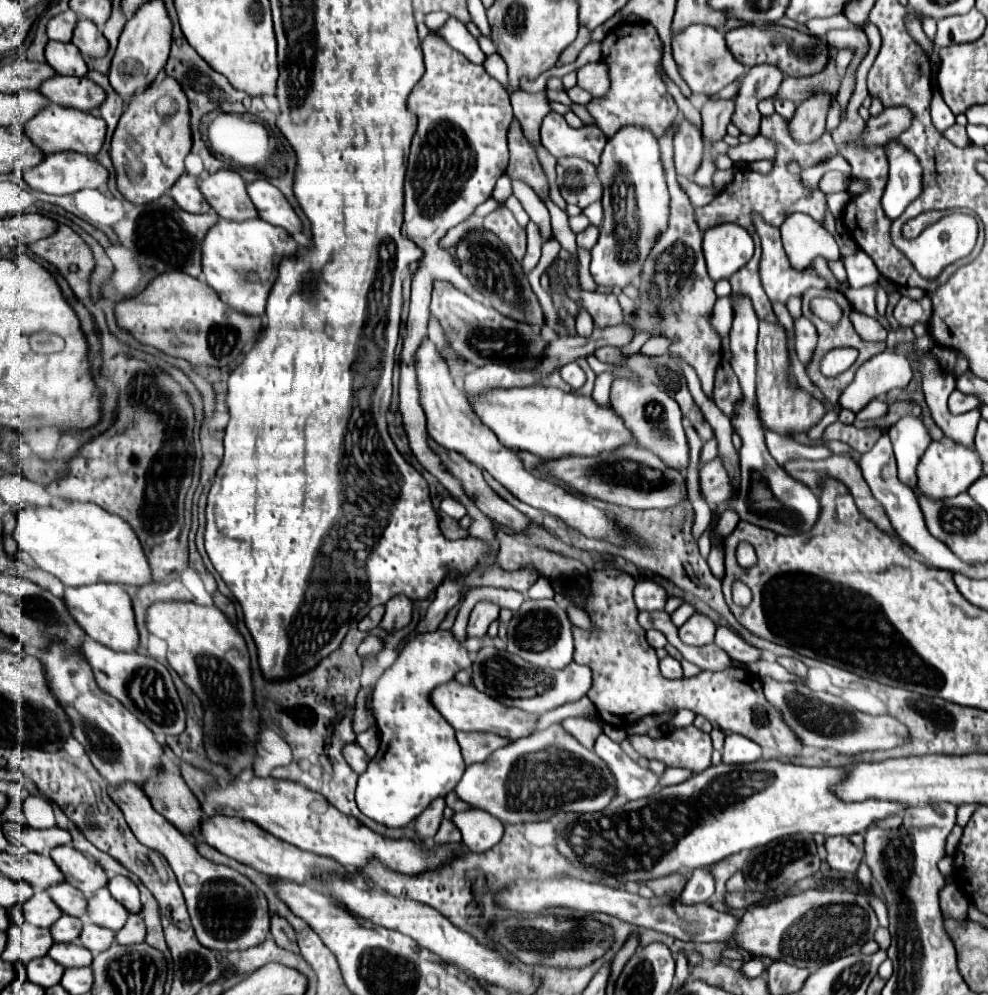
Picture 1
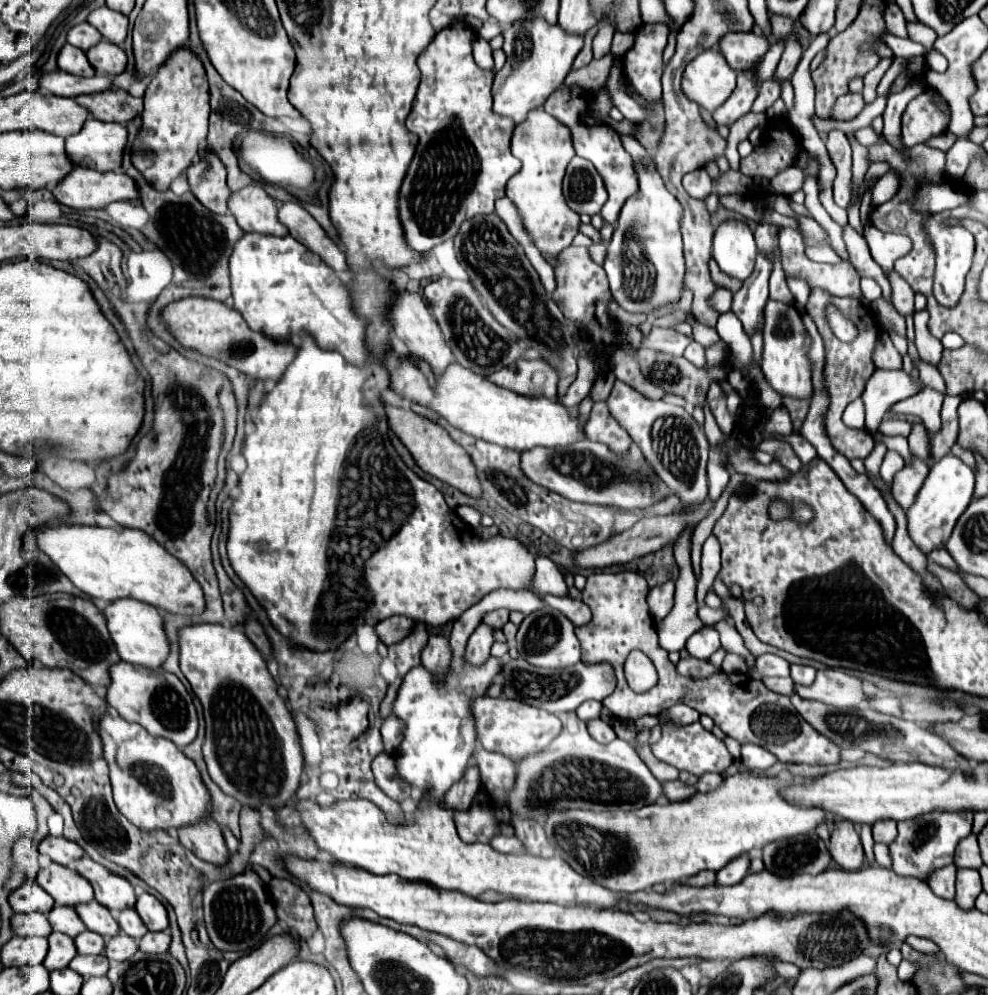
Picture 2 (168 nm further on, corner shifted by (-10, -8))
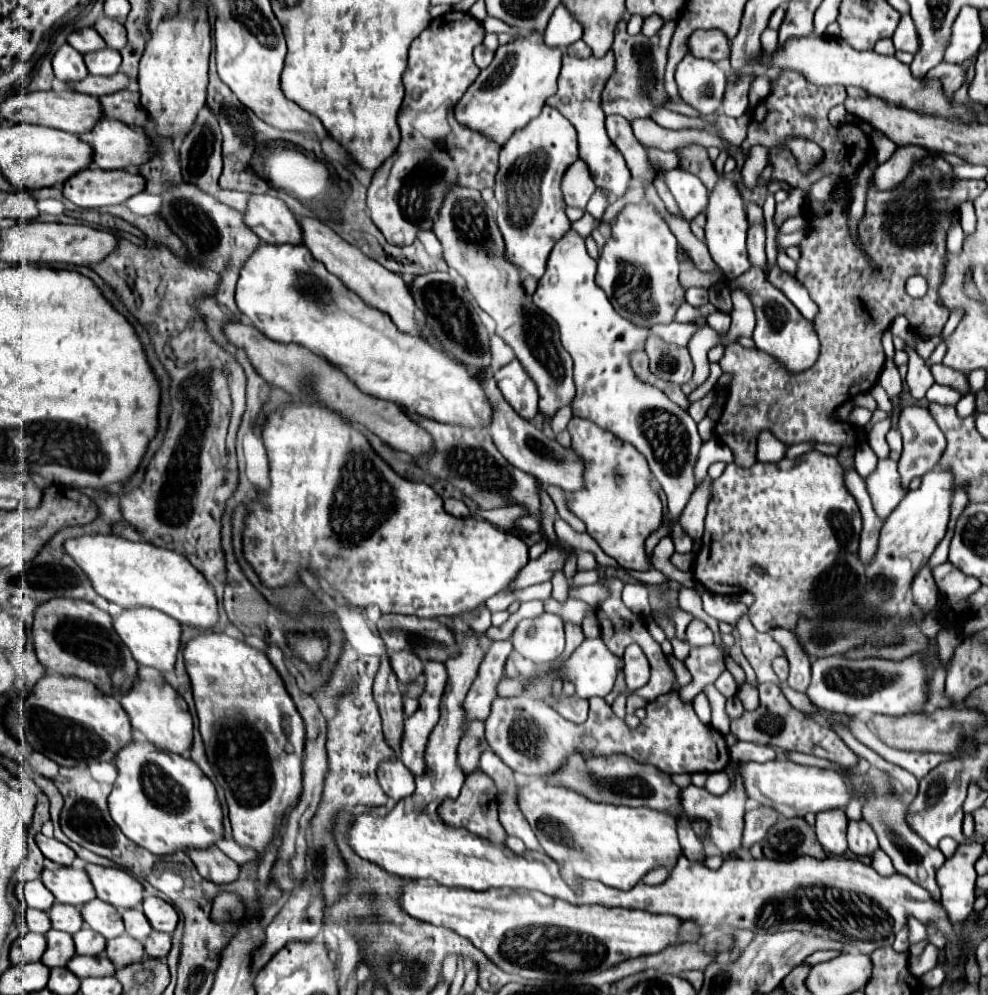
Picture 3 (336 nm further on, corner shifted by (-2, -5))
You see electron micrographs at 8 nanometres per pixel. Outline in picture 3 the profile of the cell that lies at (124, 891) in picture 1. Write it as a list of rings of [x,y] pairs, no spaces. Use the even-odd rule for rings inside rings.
[[[147,896],[143,900],[143,912],[147,916],[147,920],[151,922],[151,926],[159,932],[167,932],[167,934],[173,934],[173,930],[177,928],[177,922],[179,922],[179,914],[177,910],[161,900],[161,898],[155,898],[155,896]]]

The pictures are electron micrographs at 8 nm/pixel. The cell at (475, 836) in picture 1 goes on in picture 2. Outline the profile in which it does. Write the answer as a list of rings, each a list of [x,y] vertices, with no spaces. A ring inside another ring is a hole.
[[[495,835],[489,843],[495,851],[499,853],[523,853],[523,845],[517,837],[507,837],[507,835]]]

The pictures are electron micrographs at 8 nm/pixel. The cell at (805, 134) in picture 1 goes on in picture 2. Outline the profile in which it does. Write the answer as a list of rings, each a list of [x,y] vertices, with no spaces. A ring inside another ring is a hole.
[[[855,93],[841,95],[835,101],[829,119],[833,119],[833,121],[851,121],[863,111],[863,107],[865,107],[865,103],[863,103],[861,95],[855,95]]]

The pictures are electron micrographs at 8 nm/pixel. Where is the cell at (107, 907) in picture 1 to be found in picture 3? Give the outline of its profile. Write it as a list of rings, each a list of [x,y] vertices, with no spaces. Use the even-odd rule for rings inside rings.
[[[141,908],[123,910],[123,922],[125,922],[127,934],[133,936],[133,938],[137,938],[137,940],[141,940],[141,942],[147,938],[147,934],[151,934],[151,924],[147,922],[147,918],[145,918],[145,914],[143,914]]]

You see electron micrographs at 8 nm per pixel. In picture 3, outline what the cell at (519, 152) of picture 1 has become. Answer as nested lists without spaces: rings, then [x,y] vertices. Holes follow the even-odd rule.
[[[543,106],[543,112],[523,126],[523,130],[515,130],[499,152],[499,170],[493,190],[499,204],[497,224],[505,238],[505,258],[533,278],[545,274],[551,248],[571,228],[565,216],[561,178],[577,158],[575,128],[553,106]]]

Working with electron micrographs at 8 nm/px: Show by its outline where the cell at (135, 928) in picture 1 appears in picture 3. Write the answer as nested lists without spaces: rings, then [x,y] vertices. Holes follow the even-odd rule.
[[[153,932],[145,940],[145,952],[149,958],[165,958],[171,950],[171,934]]]

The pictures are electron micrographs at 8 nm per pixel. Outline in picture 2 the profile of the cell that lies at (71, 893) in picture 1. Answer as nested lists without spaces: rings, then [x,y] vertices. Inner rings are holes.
[[[89,901],[89,903],[79,903],[75,905],[77,915],[81,917],[81,921],[87,925],[89,931],[95,931],[99,935],[103,935],[105,939],[113,937],[119,933],[119,925],[117,921],[111,917],[109,909],[99,905],[97,901]]]

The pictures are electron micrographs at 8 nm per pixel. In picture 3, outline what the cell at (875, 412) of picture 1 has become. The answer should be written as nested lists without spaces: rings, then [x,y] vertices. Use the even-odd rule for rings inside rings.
[[[891,428],[889,434],[887,434],[887,442],[889,442],[889,448],[893,450],[893,454],[889,454],[891,460],[897,460],[899,458],[899,448],[901,448],[901,434],[897,428]]]

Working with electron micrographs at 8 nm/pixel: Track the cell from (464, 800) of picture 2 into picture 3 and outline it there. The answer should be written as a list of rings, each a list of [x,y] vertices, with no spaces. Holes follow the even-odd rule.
[[[471,722],[471,726],[467,726],[467,730],[459,742],[459,764],[465,774],[477,770],[479,756],[487,748],[489,746],[485,740],[485,722]]]

